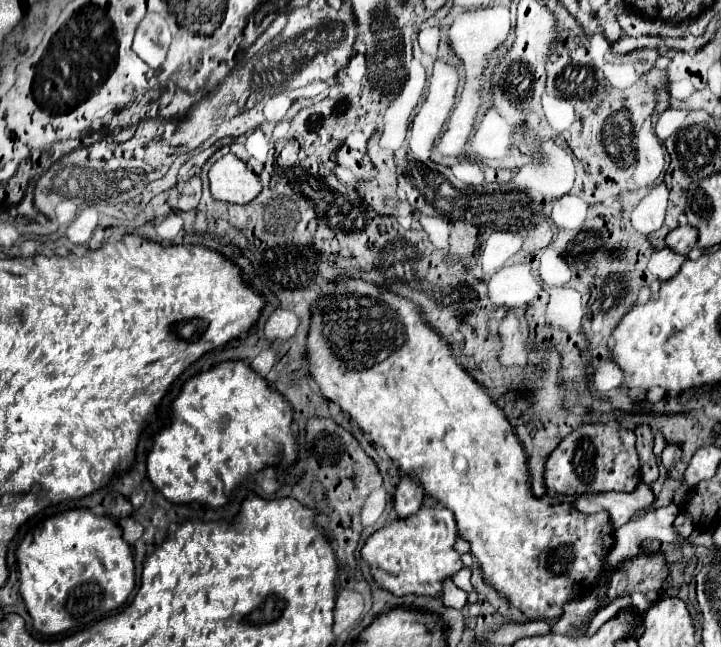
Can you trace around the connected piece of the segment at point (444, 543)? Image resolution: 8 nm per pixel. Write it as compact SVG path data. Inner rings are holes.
M420 508L406 520L394 520L374 532L362 548L362 560L372 568L376 584L394 596L440 596L442 586L460 568L460 554L454 550L458 538L454 514L444 508Z

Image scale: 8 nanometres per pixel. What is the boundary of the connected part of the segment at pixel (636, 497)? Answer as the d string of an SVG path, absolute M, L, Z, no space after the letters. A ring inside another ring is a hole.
M640 482L634 492L622 494L622 492L604 492L604 494L594 494L594 496L578 496L574 502L574 508L584 512L584 514L594 514L594 512L608 512L612 528L620 528L626 524L634 514L642 512L644 508L652 506L656 500L654 492Z

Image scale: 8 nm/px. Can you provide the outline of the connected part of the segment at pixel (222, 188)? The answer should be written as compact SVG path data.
M234 154L222 156L210 170L210 192L216 200L248 204L262 190L260 178Z

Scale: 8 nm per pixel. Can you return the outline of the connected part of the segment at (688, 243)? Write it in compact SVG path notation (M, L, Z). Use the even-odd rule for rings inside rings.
M678 226L666 236L666 246L682 256L688 256L688 252L696 246L698 242L698 232L692 226Z

